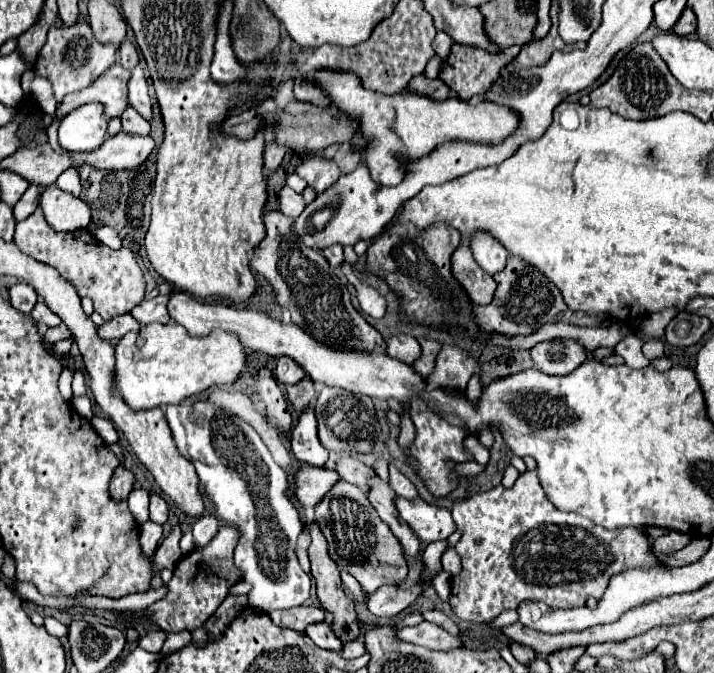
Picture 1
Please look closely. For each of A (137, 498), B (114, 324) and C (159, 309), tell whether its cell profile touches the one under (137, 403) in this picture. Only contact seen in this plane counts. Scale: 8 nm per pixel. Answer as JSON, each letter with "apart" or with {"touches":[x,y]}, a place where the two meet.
{"A":"apart","B":{"touches":[130,332]},"C":{"touches":[156,322]}}

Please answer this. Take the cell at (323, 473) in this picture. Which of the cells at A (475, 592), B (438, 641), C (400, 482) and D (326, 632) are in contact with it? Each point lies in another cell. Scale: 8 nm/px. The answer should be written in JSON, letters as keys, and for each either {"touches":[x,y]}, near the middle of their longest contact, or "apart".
{"A":"apart","B":"apart","C":"apart","D":"apart"}

